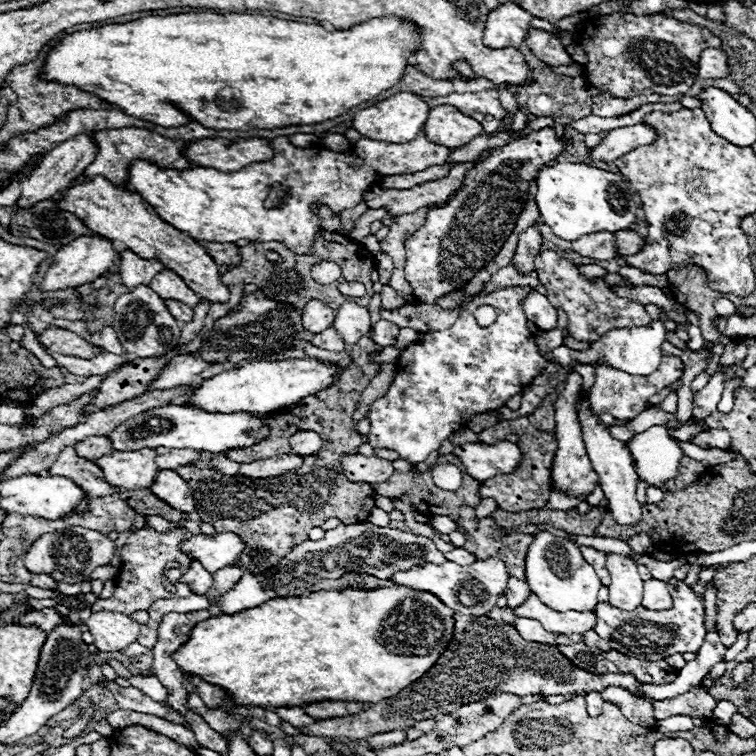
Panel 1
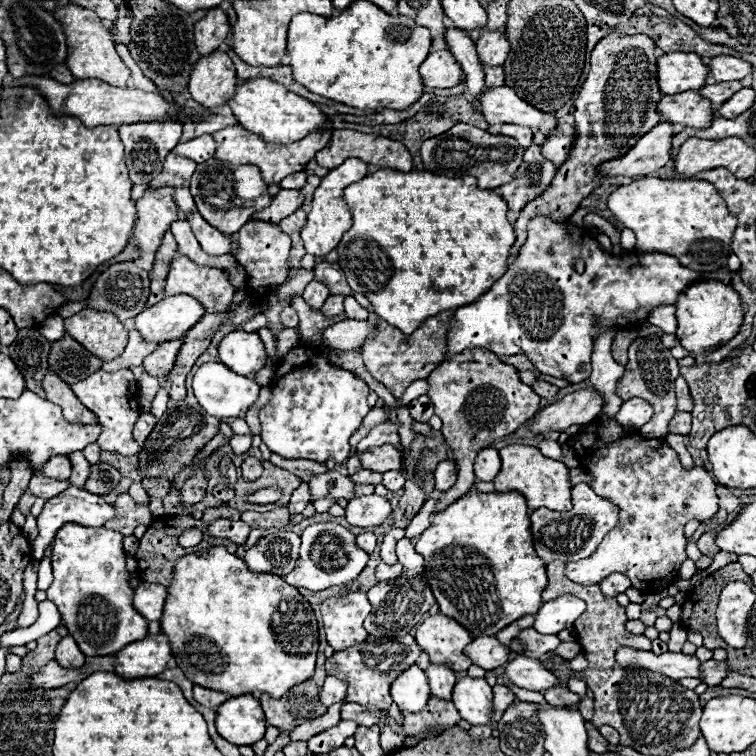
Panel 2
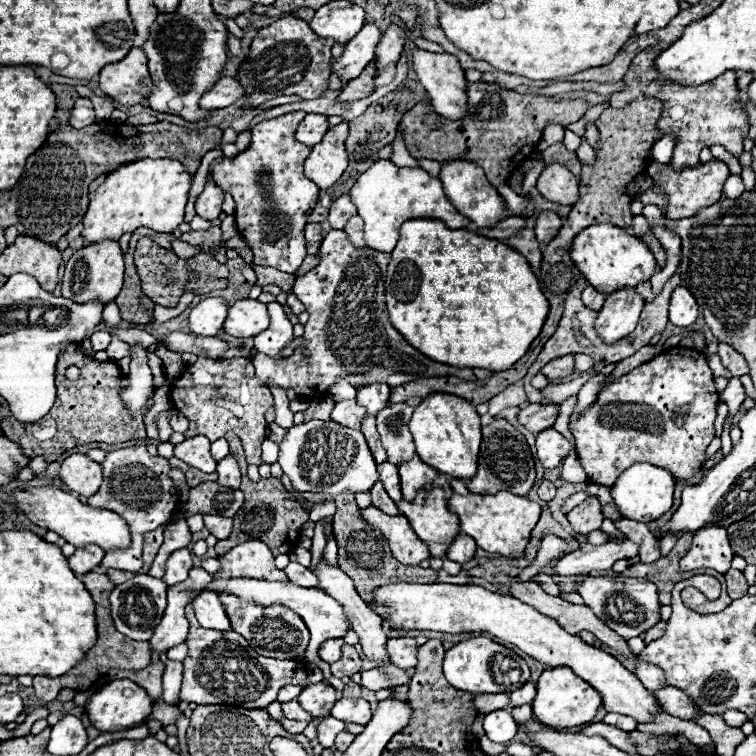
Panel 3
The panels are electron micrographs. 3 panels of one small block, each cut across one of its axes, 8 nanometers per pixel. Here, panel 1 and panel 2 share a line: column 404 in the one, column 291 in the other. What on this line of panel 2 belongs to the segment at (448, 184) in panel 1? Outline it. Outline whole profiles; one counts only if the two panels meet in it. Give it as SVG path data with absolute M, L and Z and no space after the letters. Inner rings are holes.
M280 190L272 198L272 204L266 210L260 210L260 214L252 214L252 218L278 224L282 218L286 218L286 216L294 214L298 208L302 208L302 204L304 204L304 194L300 190Z

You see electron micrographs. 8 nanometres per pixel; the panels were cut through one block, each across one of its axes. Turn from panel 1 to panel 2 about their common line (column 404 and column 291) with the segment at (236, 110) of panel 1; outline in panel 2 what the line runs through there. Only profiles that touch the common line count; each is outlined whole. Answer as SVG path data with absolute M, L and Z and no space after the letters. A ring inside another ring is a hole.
M354 2L336 18L296 14L290 22L286 54L290 56L294 80L314 94L330 100L336 94L336 102L354 108L406 110L420 100L424 86L436 90L464 82L456 58L448 50L430 54L430 46L430 30L412 18L386 14L372 2Z

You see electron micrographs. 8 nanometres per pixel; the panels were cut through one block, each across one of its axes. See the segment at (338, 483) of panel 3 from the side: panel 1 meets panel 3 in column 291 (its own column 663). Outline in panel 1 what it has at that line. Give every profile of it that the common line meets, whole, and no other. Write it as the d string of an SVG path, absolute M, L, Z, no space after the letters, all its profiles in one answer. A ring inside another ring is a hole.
M652 426L636 434L628 446L636 458L638 476L648 484L660 486L662 480L670 480L678 474L678 462L684 452L676 440L670 440L666 428Z

